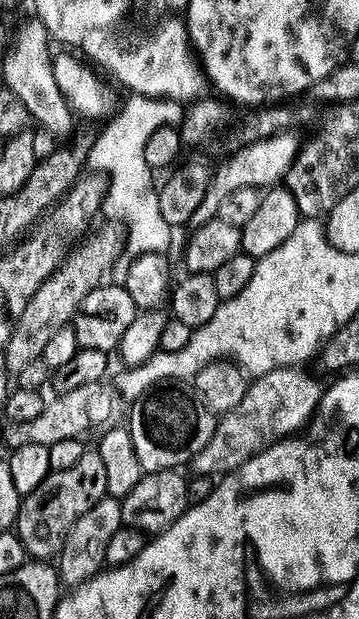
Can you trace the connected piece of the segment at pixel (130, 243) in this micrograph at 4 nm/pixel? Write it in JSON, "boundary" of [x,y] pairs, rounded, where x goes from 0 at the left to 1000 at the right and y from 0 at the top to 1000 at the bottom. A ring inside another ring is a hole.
{"boundary":[[[373,152],[351,158],[357,162],[345,168],[340,163],[329,179],[284,202],[287,215],[279,212],[267,218],[240,262],[251,276],[298,288],[298,317],[287,323],[284,347],[301,357],[340,362],[348,370],[343,412],[326,417],[304,441],[306,457],[340,460],[359,443],[370,417],[429,407],[462,409],[482,388],[476,362],[460,359],[460,351],[437,334],[443,312],[426,297],[421,300],[426,273],[404,262],[404,229],[423,220],[426,210],[462,200],[496,202],[515,179],[513,170],[493,162],[440,162]]]}

